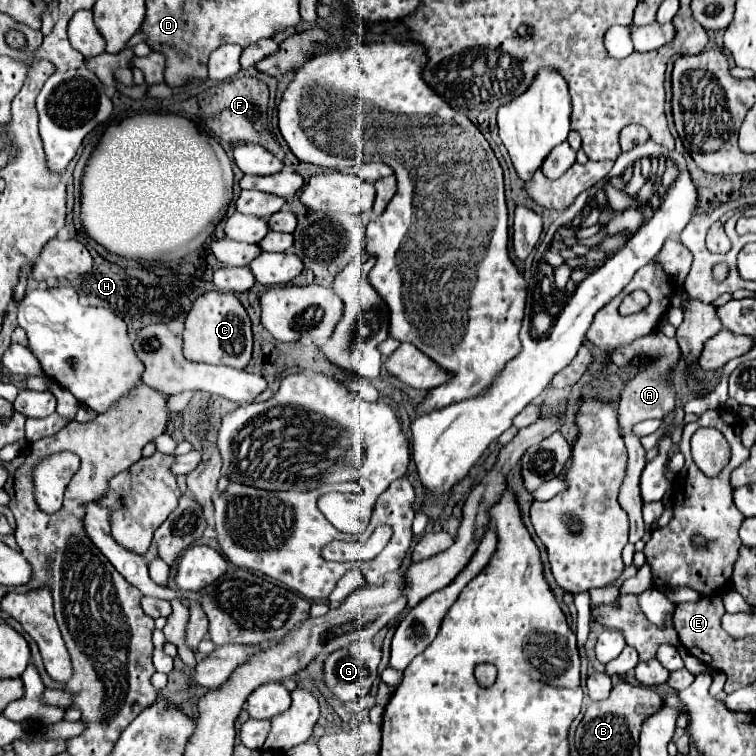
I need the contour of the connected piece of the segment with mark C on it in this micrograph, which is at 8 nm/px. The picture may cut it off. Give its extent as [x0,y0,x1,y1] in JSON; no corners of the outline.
[184,291,252,369]

